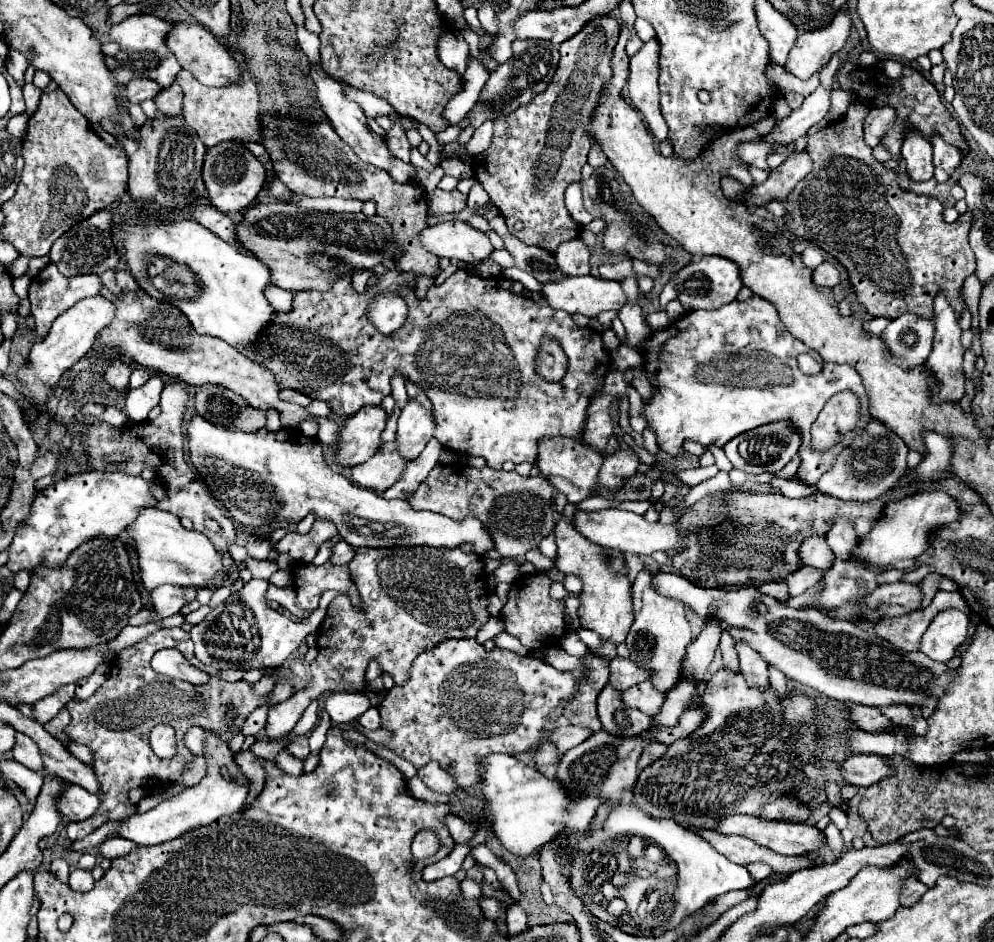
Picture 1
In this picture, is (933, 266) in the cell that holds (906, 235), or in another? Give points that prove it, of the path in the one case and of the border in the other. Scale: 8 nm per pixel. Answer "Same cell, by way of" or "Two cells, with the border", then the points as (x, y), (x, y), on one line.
Same cell, by way of (915, 253)

